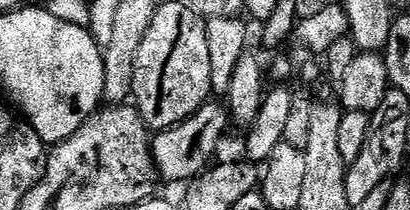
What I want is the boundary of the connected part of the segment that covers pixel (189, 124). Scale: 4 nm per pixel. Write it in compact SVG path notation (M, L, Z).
M210 102L204 104L191 118L187 118L174 128L158 131L152 137L153 141L153 164L157 168L157 175L162 181L170 180L177 184L197 179L206 168L214 163L213 155L225 136L225 131L230 131L231 121L224 103Z

